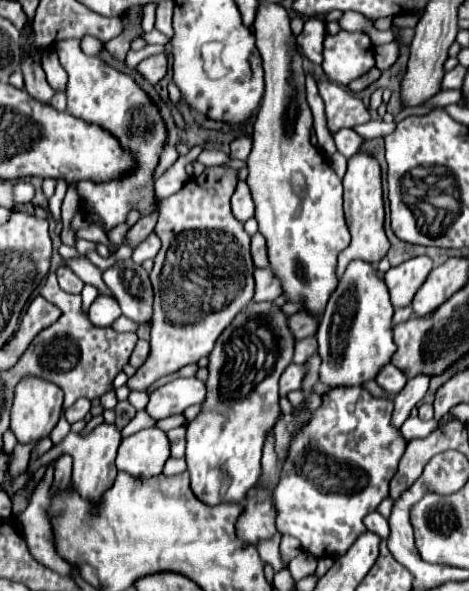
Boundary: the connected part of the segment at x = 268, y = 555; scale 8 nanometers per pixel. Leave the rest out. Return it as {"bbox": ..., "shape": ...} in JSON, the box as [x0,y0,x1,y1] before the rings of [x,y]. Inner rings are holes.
{"bbox":[258,532,282,572],"shape":[[[276,532],[276,534],[274,534],[272,538],[268,538],[268,540],[258,540],[260,558],[262,558],[264,562],[268,562],[268,564],[274,568],[274,572],[282,570],[282,560],[280,560],[280,552],[278,552],[280,538],[282,538],[282,536]]]}

